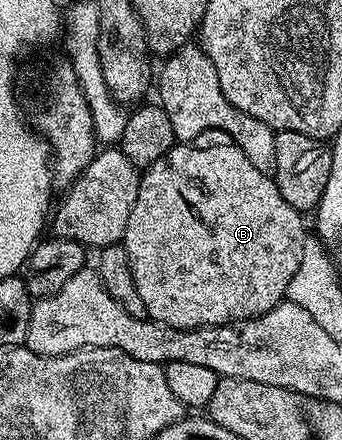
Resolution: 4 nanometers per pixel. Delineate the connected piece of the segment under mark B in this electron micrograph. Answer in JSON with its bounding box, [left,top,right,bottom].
[120,143,308,329]

